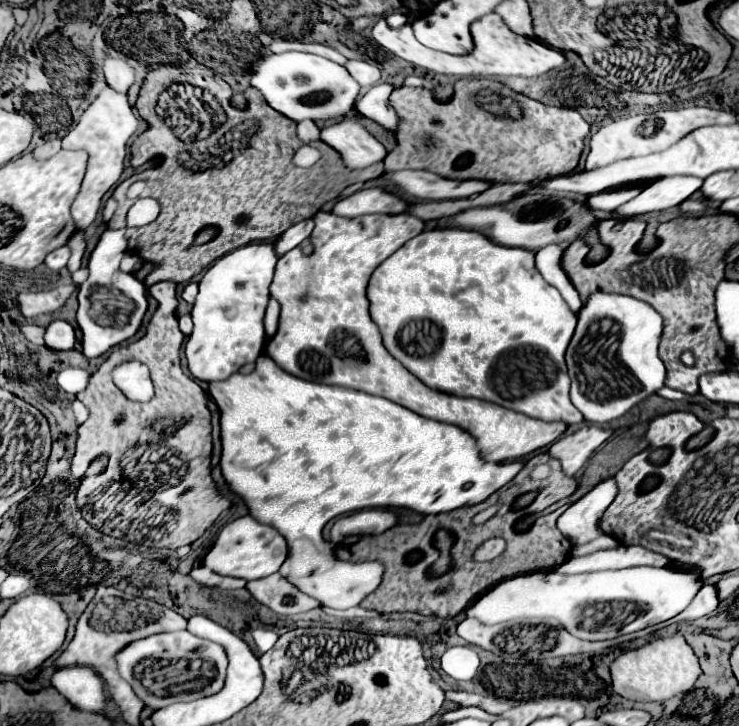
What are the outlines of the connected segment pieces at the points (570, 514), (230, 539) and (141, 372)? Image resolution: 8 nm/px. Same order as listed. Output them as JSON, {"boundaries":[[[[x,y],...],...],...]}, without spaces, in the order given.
{"boundaries":[[[[604,478],[594,484],[580,500],[576,500],[560,518],[558,528],[572,544],[586,544],[604,532],[598,528],[604,510],[616,498],[614,478]]],[[[242,516],[234,522],[228,522],[222,526],[218,532],[212,548],[204,556],[204,566],[208,566],[212,572],[220,576],[234,576],[234,578],[244,578],[244,580],[258,580],[264,576],[270,576],[278,572],[278,568],[284,564],[288,556],[286,540],[282,534],[252,516]]],[[[124,362],[114,368],[114,384],[136,402],[148,402],[154,396],[150,372],[142,362]]]]}

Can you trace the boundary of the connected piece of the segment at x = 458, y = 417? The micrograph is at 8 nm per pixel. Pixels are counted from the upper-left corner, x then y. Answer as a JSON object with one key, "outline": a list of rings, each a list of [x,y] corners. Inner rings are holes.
{"outline":[[[318,212],[314,218],[314,232],[312,232],[312,254],[302,254],[300,248],[290,250],[286,256],[278,260],[276,276],[270,286],[270,294],[276,296],[282,304],[280,314],[280,328],[276,336],[268,342],[266,354],[288,374],[298,376],[310,382],[322,382],[332,386],[346,386],[352,390],[360,390],[366,394],[388,398],[424,418],[432,418],[438,422],[448,422],[454,426],[464,428],[476,440],[482,460],[486,462],[512,462],[526,458],[534,452],[540,452],[554,444],[560,436],[566,434],[568,424],[562,422],[544,422],[538,418],[522,416],[522,412],[510,412],[498,404],[490,404],[486,400],[474,398],[458,398],[446,392],[438,392],[422,384],[412,372],[408,372],[396,358],[382,344],[382,336],[378,326],[372,322],[368,314],[368,298],[366,286],[376,270],[390,254],[394,254],[400,246],[404,246],[410,238],[418,236],[424,230],[424,222],[410,214],[366,214],[358,218],[340,218],[332,212]]]}

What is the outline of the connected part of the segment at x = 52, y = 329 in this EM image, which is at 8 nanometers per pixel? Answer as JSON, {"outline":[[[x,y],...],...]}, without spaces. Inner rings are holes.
{"outline":[[[52,320],[50,326],[46,328],[44,344],[46,344],[46,348],[50,348],[54,352],[72,350],[76,344],[76,332],[74,332],[72,324],[66,320]]]}

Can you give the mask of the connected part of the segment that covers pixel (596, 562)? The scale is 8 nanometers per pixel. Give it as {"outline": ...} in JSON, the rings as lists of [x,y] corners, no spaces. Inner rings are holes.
{"outline":[[[616,546],[610,550],[596,550],[588,556],[570,558],[560,564],[556,570],[562,574],[578,574],[578,572],[596,572],[596,570],[618,570],[618,568],[632,568],[632,566],[654,566],[666,568],[672,560],[656,554],[644,546]]]}

